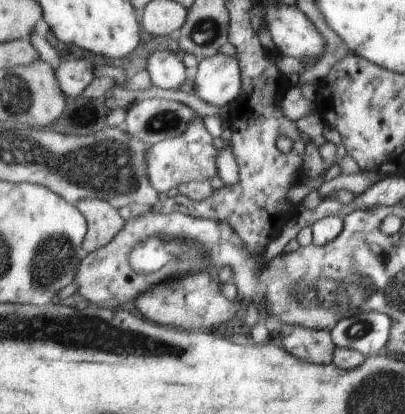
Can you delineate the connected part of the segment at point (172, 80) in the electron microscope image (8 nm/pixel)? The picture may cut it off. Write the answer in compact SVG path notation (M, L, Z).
M155 50L147 59L147 71L154 86L178 90L191 72L170 50Z

